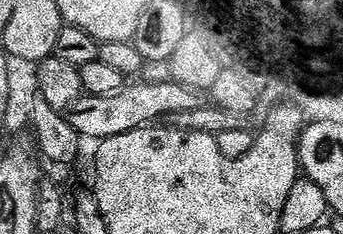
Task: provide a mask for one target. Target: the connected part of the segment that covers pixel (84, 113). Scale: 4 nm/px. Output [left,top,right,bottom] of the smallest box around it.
[66,81,205,141]

